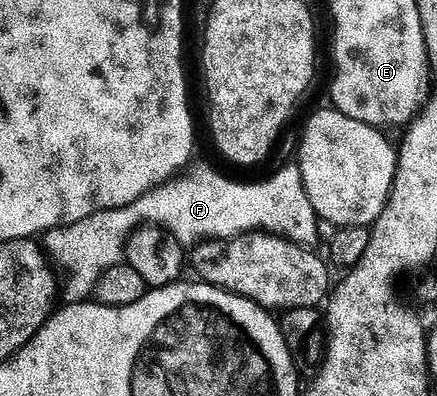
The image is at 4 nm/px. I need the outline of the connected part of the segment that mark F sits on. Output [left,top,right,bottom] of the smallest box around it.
[45,164,321,303]

